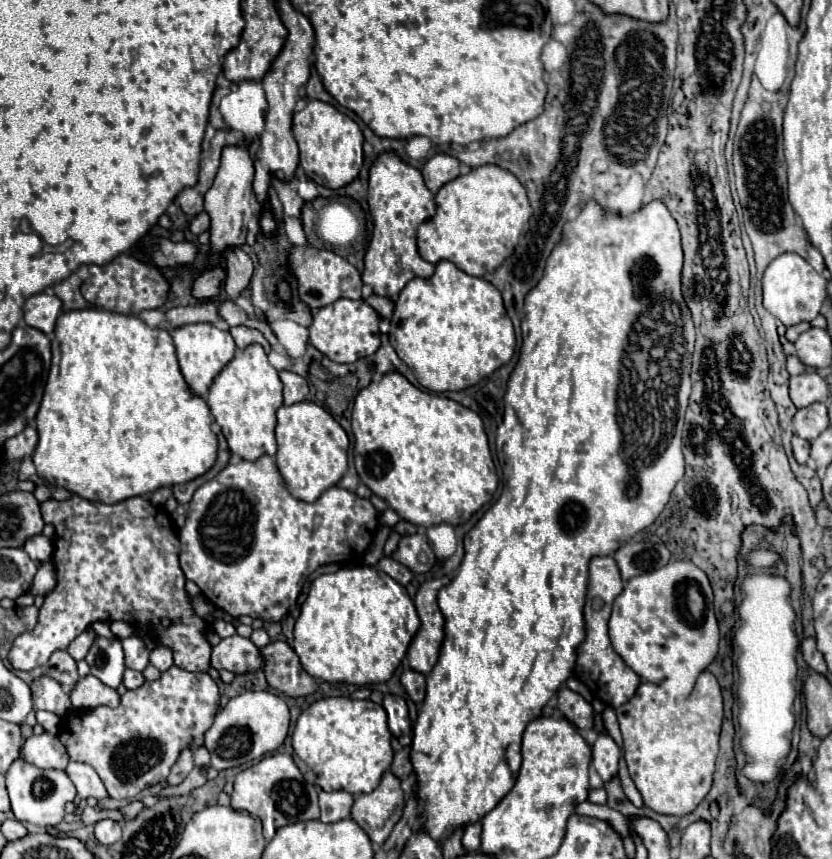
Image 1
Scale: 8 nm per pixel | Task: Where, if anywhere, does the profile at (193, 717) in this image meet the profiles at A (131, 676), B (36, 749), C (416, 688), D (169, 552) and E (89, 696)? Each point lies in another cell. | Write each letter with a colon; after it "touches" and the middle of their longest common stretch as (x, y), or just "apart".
A: touches (138, 687)
B: touches (64, 746)
C: apart
D: touches (189, 670)
E: touches (99, 706)

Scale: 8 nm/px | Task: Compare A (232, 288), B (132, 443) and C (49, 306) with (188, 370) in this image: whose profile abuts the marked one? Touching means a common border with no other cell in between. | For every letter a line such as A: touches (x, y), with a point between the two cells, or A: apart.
A: apart
B: touches (180, 369)
C: apart

